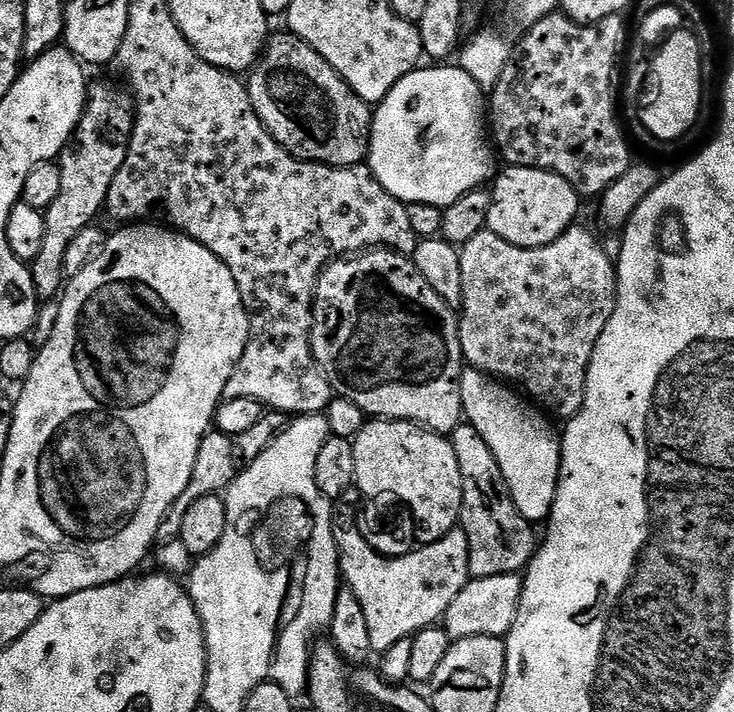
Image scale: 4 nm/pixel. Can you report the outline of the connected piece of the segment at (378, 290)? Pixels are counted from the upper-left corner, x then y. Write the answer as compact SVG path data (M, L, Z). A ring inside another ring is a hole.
M365 250L351 258L336 258L324 265L324 270L316 280L316 294L312 297L312 356L316 364L328 380L333 393L337 397L357 404L361 410L372 418L386 420L407 420L410 424L419 424L429 432L436 432L439 436L447 437L465 419L460 393L460 373L465 371L466 365L462 346L460 345L460 326L455 311L441 298L418 274L411 259L401 256L391 250Z

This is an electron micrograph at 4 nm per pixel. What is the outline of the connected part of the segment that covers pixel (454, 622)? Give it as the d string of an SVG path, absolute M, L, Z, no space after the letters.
M498 574L494 578L472 578L468 585L458 590L458 598L450 602L444 612L442 626L454 642L462 638L479 636L507 637L514 626L522 598L524 581L517 574Z

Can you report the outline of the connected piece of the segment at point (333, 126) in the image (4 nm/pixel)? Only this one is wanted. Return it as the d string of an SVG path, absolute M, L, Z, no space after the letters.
M291 34L273 35L264 46L256 67L251 69L246 80L252 109L264 124L264 129L301 162L328 164L332 168L352 168L368 159L368 143L372 137L373 109L335 72L318 54L298 37Z

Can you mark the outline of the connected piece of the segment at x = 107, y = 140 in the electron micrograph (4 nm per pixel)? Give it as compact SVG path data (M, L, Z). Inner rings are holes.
M93 83L88 90L88 103L80 116L74 134L68 145L60 151L58 163L62 174L58 198L43 209L46 230L42 237L42 247L38 258L30 262L32 281L37 297L41 301L55 301L66 287L64 263L70 242L83 228L97 223L96 215L105 211L110 194L110 186L126 162L126 154L132 137L134 101L127 87L116 84Z

